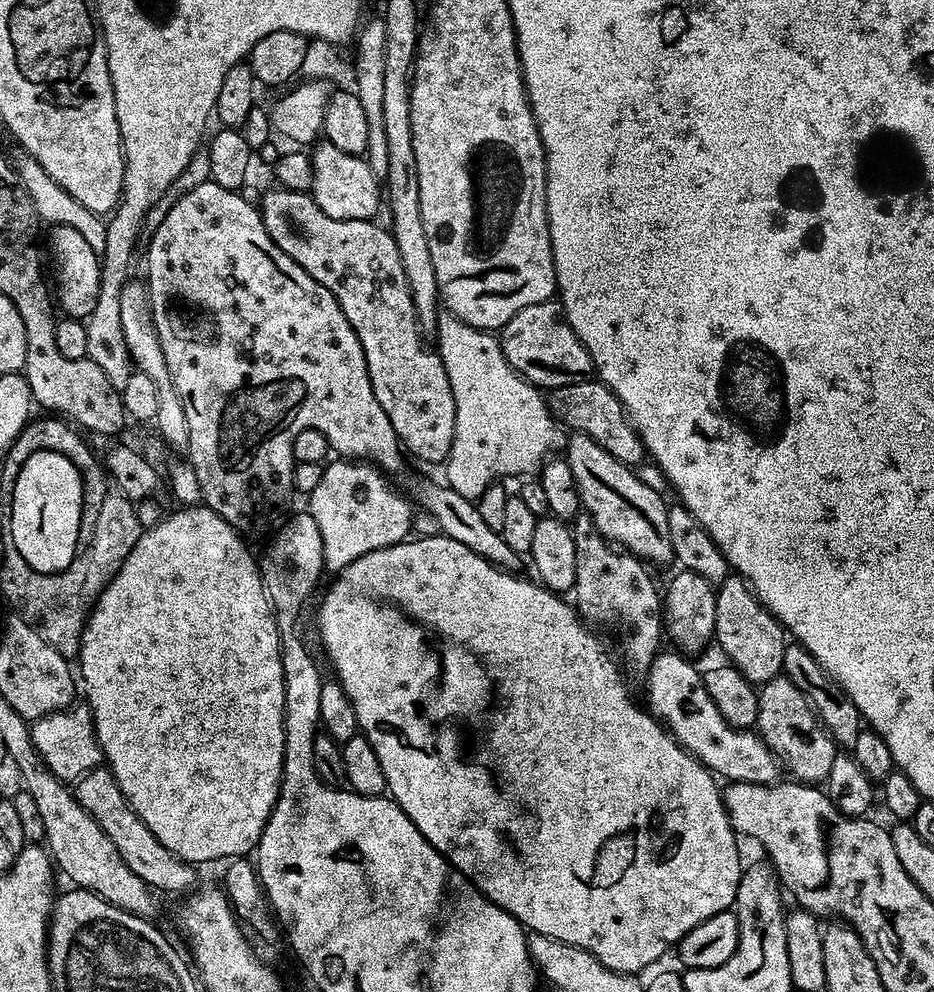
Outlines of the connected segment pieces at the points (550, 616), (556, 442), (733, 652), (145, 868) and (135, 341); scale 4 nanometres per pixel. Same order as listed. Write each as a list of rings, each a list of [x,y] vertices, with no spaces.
[[[446,535],[422,536],[419,538],[409,538],[401,544],[386,546],[382,550],[374,550],[370,554],[362,554],[350,566],[343,568],[335,577],[336,580],[328,588],[328,593],[324,596],[324,609],[316,616],[316,624],[320,627],[320,644],[324,647],[324,652],[328,655],[328,660],[332,663],[335,679],[346,690],[346,698],[354,706],[358,714],[358,726],[360,732],[374,746],[374,754],[378,754],[378,763],[382,766],[382,774],[386,774],[388,792],[391,799],[404,811],[406,818],[418,826],[418,830],[428,839],[430,846],[434,846],[448,860],[456,871],[461,872],[468,878],[468,881],[479,890],[479,892],[490,902],[494,902],[502,910],[506,910],[517,922],[523,924],[528,932],[548,935],[558,942],[568,943],[570,946],[580,947],[588,951],[612,971],[640,974],[643,968],[648,968],[668,947],[679,945],[680,939],[694,926],[714,918],[720,912],[729,911],[736,903],[736,891],[740,885],[740,848],[736,845],[738,833],[732,827],[728,811],[724,808],[724,797],[721,785],[717,777],[709,772],[703,764],[699,764],[696,759],[685,750],[681,744],[676,743],[671,732],[652,715],[651,712],[636,705],[636,700],[632,697],[629,681],[618,663],[617,657],[608,653],[608,648],[595,636],[593,629],[585,621],[580,619],[580,613],[576,611],[571,603],[568,604],[563,595],[551,592],[543,584],[535,579],[523,580],[523,575],[514,572],[503,572],[500,568],[474,554],[470,546],[462,546],[462,542],[454,542]]]
[[[447,310],[441,311],[436,317],[434,339],[435,351],[440,353],[440,361],[444,363],[450,378],[456,407],[454,442],[446,461],[448,487],[462,494],[462,498],[475,502],[491,484],[503,481],[503,476],[528,478],[539,473],[544,461],[555,453],[552,451],[555,448],[563,449],[566,444],[565,433],[556,417],[550,414],[541,389],[525,380],[513,370],[510,362],[506,362],[500,341],[491,331],[464,324]]]
[[[730,574],[718,585],[715,594],[714,644],[724,651],[723,659],[757,686],[781,675],[784,670],[786,646],[789,643],[784,625],[756,597],[751,586],[741,576]]]
[[[107,766],[90,770],[80,780],[75,781],[74,795],[77,802],[90,814],[90,818],[94,818],[94,822],[98,822],[98,826],[106,830],[118,854],[122,854],[122,862],[126,862],[126,866],[130,866],[130,870],[134,870],[134,874],[138,874],[142,882],[146,882],[161,893],[162,891],[187,893],[197,887],[197,869],[182,858],[170,854],[170,850],[166,850],[166,846],[162,846],[162,842],[158,842],[158,838],[150,834],[150,826],[146,826],[146,822],[142,822],[142,818],[134,814],[122,790],[118,790],[114,774]]]
[[[129,282],[120,295],[122,308],[122,334],[126,337],[126,350],[130,350],[130,358],[135,371],[146,374],[158,386],[158,414],[154,427],[160,436],[173,448],[183,453],[188,447],[190,426],[186,426],[186,410],[182,410],[182,402],[178,398],[178,390],[170,378],[170,370],[166,366],[166,358],[162,354],[160,340],[156,337],[156,328],[152,325],[152,309],[148,306],[148,289],[143,283]]]

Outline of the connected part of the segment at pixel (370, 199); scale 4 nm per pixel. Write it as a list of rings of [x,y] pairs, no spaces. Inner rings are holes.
[[[320,142],[311,149],[312,186],[310,195],[330,218],[339,220],[372,220],[375,212],[382,208],[382,180],[370,170],[364,156],[346,154],[338,146]]]

